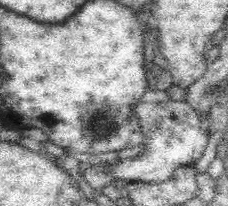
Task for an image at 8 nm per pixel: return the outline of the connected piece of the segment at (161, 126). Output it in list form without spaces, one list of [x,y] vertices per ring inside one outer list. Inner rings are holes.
[[[172,101],[167,103],[142,102],[136,108],[143,135],[146,139],[145,151],[136,158],[122,162],[119,166],[110,165],[108,174],[112,181],[143,183],[163,183],[171,175],[174,167],[193,166],[205,153],[209,139],[210,120],[201,122],[194,108],[187,103]]]

